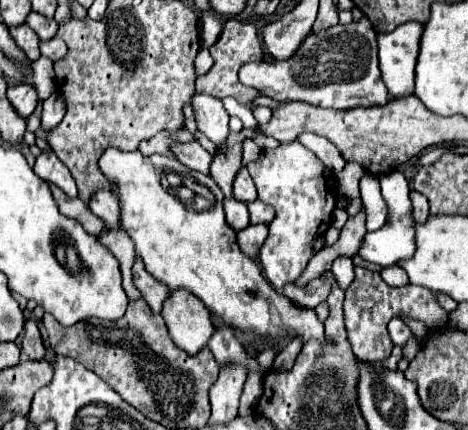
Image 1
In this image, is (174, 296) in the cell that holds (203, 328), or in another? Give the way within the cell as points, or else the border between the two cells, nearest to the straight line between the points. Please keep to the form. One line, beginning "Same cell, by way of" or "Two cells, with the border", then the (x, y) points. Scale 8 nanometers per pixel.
Same cell, by way of (186, 314)

